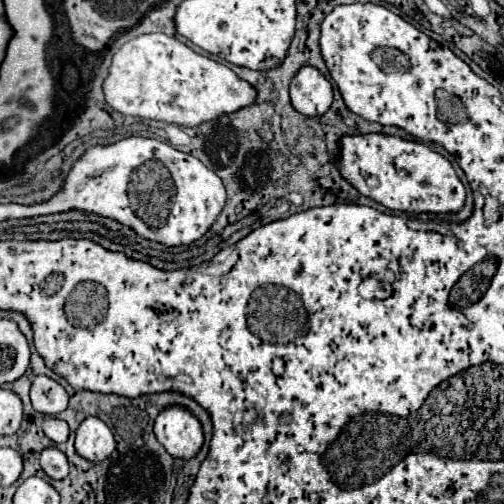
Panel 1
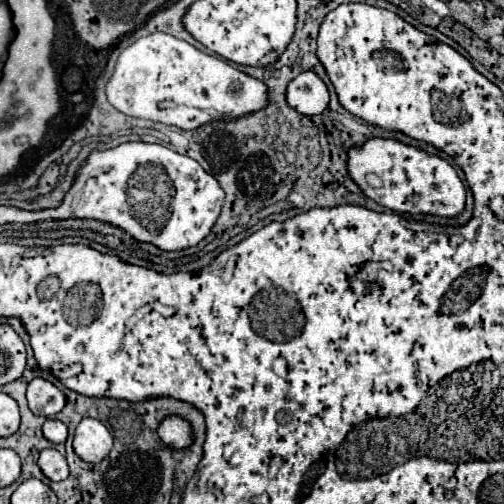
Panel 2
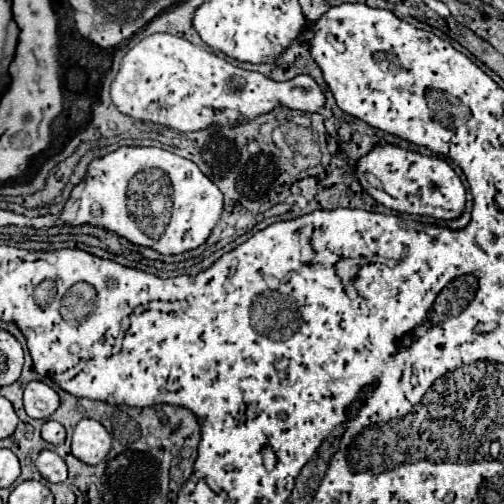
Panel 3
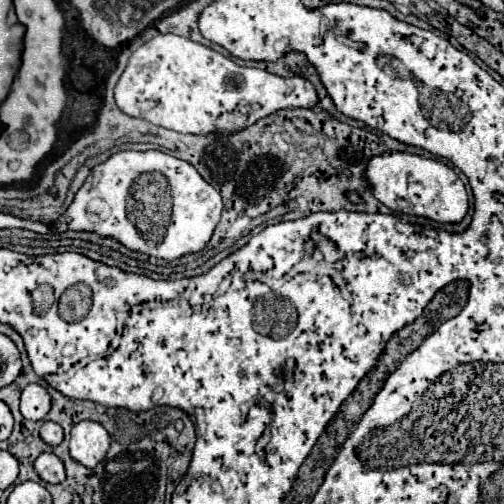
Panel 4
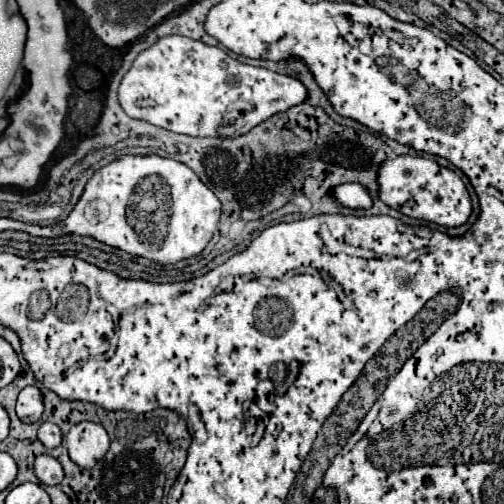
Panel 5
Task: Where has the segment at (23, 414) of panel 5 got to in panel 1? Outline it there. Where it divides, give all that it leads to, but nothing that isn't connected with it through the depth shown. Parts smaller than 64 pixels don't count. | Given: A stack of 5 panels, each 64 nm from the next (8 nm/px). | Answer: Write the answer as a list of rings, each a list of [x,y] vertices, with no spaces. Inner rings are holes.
[[[36,376],[32,382],[32,388],[30,388],[30,400],[38,412],[56,416],[68,408],[70,396],[60,386],[60,382],[56,382],[48,376]]]

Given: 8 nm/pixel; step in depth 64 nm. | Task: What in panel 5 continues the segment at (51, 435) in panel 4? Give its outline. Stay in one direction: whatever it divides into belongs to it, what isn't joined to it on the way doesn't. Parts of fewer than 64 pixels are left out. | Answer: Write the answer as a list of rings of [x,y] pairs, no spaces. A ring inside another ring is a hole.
[[[44,422],[40,428],[38,428],[38,440],[46,446],[46,448],[56,448],[60,446],[62,442],[62,432],[56,424],[52,422]]]

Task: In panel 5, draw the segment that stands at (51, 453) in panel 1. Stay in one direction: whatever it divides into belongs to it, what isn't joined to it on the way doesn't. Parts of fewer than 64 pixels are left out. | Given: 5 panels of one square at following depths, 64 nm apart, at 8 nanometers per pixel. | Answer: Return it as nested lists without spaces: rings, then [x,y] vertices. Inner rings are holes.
[[[42,454],[42,456],[36,458],[34,472],[36,472],[36,476],[42,484],[60,484],[62,478],[64,478],[62,464],[48,454]]]

